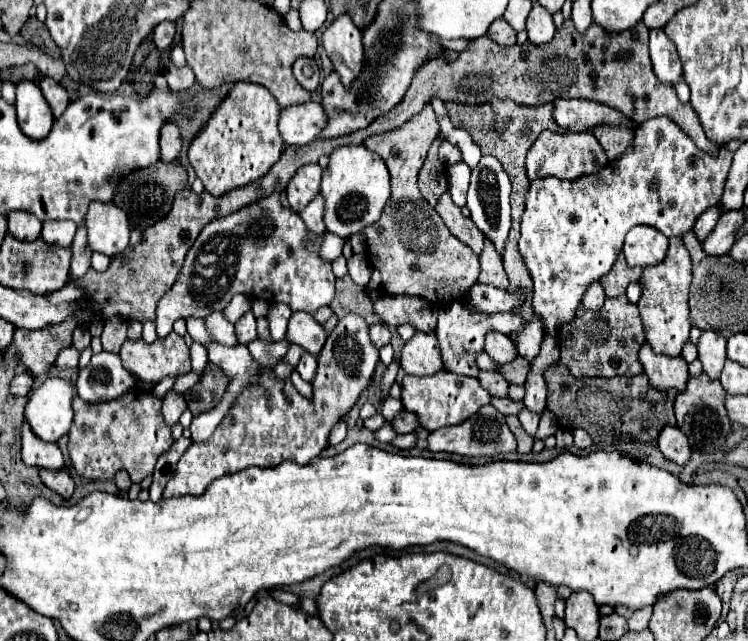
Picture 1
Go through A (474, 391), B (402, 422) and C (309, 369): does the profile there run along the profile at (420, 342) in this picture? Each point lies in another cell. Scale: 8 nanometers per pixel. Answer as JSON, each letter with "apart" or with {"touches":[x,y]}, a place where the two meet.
{"A":{"touches":[424,375]},"B":"apart","C":"apart"}

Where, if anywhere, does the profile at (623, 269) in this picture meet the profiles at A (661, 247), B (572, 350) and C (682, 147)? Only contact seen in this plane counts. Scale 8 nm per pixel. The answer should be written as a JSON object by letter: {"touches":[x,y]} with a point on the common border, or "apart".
{"A":{"touches":[628,263]},"B":{"touches":[615,296]},"C":{"touches":[611,266]}}

